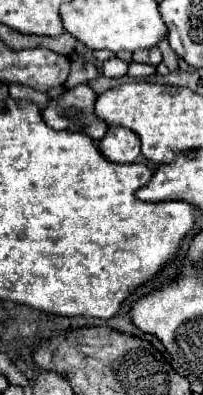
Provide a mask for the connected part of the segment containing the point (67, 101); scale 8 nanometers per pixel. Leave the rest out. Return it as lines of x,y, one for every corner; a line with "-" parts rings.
74,86
68,88
56,100
52,98
46,108
42,110
42,118
50,128
56,130
70,130
70,132
84,132
92,140
102,140
108,126
102,124
96,114
92,114
94,104
94,90
90,86

